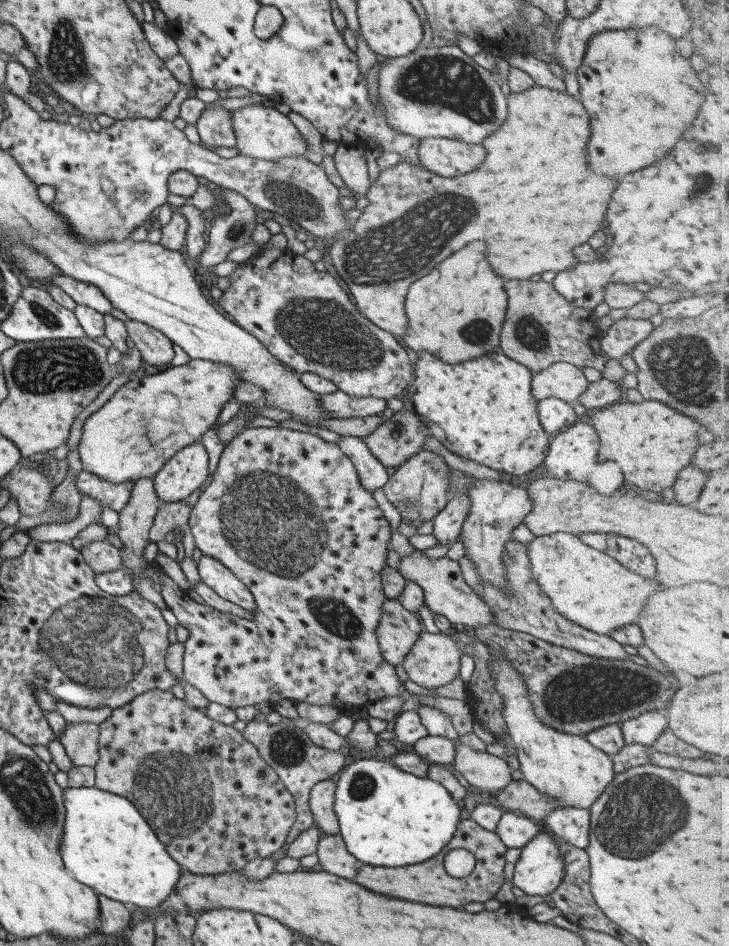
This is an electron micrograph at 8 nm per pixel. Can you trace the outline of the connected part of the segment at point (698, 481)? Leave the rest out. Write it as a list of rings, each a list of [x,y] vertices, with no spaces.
[[[691,464],[683,470],[677,472],[675,482],[673,482],[673,499],[672,502],[676,504],[693,504],[697,497],[701,494],[701,489],[705,481],[707,481],[707,474],[705,470],[699,468],[691,468]]]

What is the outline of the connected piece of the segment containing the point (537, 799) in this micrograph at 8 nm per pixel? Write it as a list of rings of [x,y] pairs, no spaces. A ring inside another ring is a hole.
[[[519,779],[511,780],[505,788],[496,792],[495,804],[503,812],[509,811],[541,822],[555,808],[557,802],[549,800],[531,784]]]

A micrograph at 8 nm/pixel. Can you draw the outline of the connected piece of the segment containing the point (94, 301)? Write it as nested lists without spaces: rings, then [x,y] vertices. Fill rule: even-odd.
[[[55,275],[51,282],[67,296],[70,296],[76,304],[93,308],[101,314],[108,313],[112,308],[109,300],[105,298],[105,294],[101,294],[97,286],[91,286],[91,284],[79,282],[63,275]]]

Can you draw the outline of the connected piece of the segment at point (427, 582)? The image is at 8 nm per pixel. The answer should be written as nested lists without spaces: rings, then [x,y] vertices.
[[[414,551],[408,556],[399,557],[397,572],[405,578],[405,581],[411,580],[422,590],[424,606],[429,609],[432,615],[443,616],[454,627],[484,626],[485,624],[494,624],[494,615],[469,588],[462,579],[458,562],[448,557],[427,558],[419,551]]]

